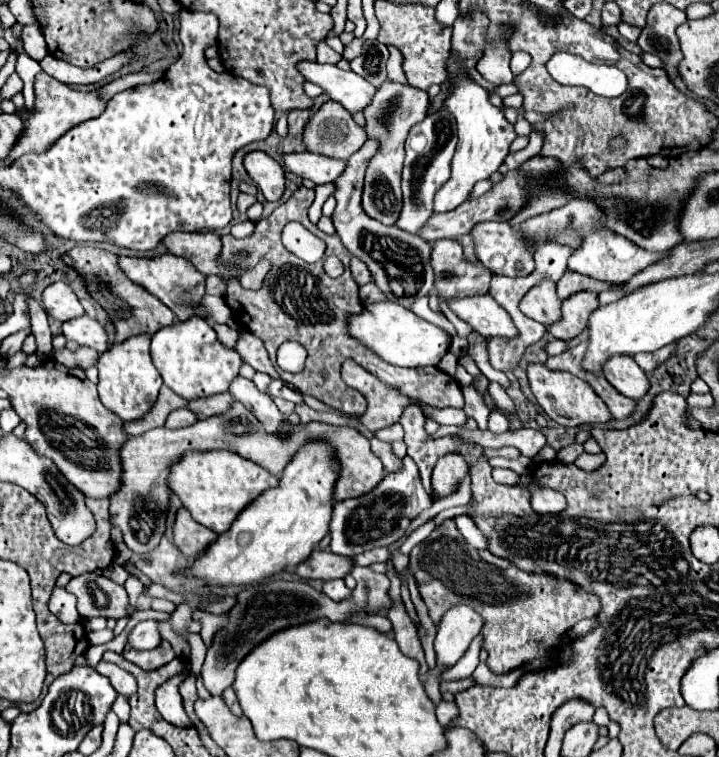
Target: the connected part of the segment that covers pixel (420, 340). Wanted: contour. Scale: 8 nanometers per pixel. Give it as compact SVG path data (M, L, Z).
M373 302L365 304L359 314L347 314L345 326L349 336L359 340L363 346L373 350L385 362L405 368L423 368L423 366L437 366L441 356L449 348L447 334L427 320L419 318L411 310L403 308L399 302Z

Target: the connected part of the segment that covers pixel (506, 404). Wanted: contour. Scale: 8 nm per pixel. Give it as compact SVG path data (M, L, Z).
M491 382L491 384L489 384L489 396L491 396L491 400L493 400L497 406L501 406L503 410L509 410L511 414L515 412L515 406L513 406L511 398L507 396L507 392L505 392L497 382Z

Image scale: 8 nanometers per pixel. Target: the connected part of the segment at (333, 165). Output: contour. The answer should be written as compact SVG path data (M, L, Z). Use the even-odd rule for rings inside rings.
M293 152L293 154L279 154L277 156L279 164L299 176L299 178L309 178L315 184L325 184L325 182L335 182L341 170L345 168L345 162L335 162L333 158L325 158L313 152Z

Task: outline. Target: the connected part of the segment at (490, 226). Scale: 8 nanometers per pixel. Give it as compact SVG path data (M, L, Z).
M479 222L469 236L475 244L475 256L491 272L511 278L533 272L533 250L507 222Z

